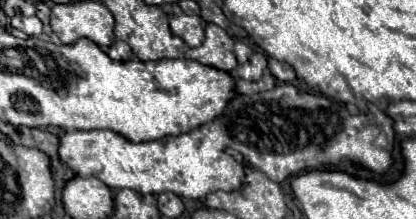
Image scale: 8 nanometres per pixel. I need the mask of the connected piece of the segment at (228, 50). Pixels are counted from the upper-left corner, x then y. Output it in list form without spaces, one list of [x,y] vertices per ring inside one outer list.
[[[207,24],[205,42],[199,48],[187,48],[185,58],[199,60],[201,64],[231,72],[237,68],[235,60],[234,40],[217,24]]]

